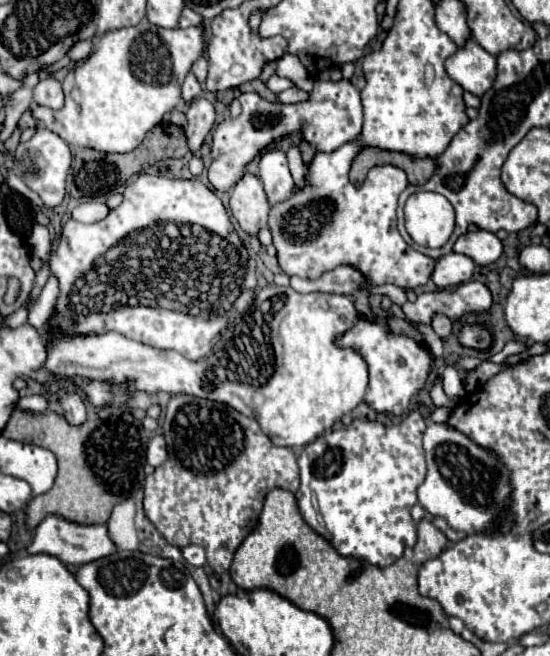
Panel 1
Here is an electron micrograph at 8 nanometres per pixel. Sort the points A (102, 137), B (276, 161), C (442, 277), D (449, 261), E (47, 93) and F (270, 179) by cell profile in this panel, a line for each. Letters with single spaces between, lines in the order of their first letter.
A
B F
C D
E

